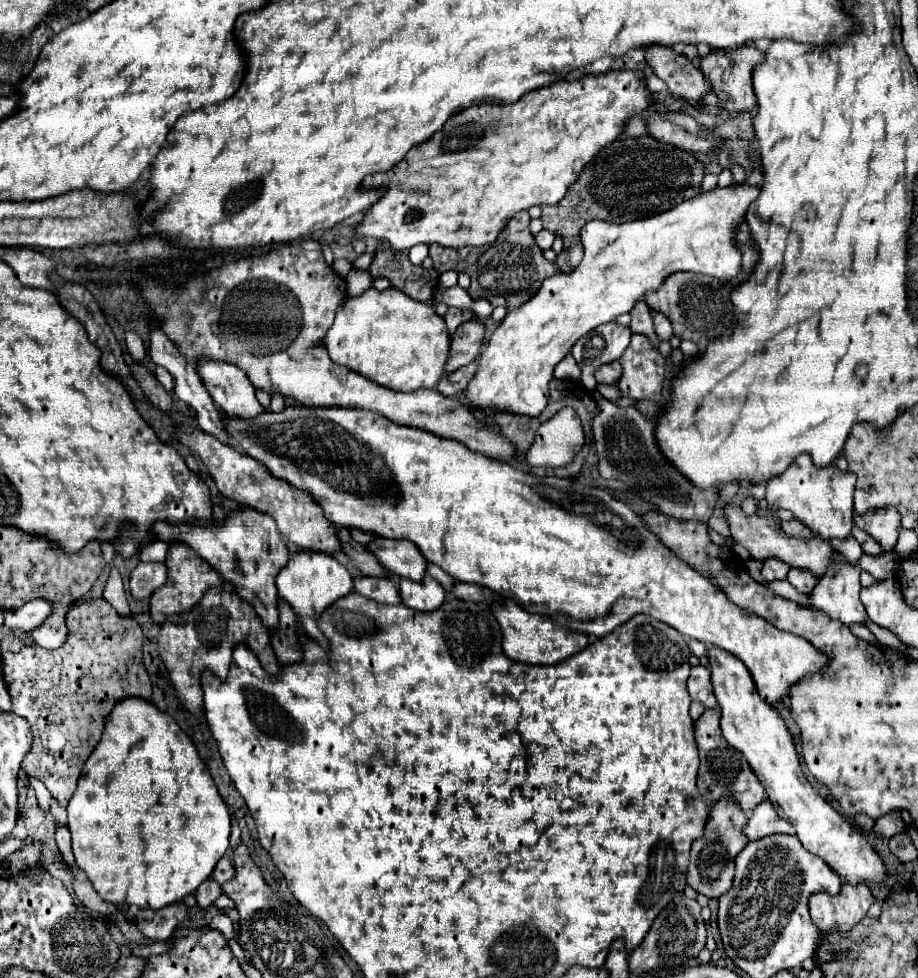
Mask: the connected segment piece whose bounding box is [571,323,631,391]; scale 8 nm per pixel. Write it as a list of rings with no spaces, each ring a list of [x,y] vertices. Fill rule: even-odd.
[[[605,323],[601,327],[595,327],[587,335],[583,335],[575,345],[571,355],[575,357],[577,365],[583,371],[581,383],[589,389],[595,391],[595,379],[593,371],[605,363],[617,361],[623,351],[627,349],[631,339],[629,327],[617,325],[617,323]]]

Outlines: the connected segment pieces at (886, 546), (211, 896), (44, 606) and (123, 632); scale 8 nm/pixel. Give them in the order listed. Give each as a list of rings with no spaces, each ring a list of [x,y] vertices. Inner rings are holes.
[[[873,511],[873,515],[855,515],[855,525],[869,533],[883,551],[893,551],[899,539],[901,515],[897,511]]]
[[[207,879],[207,881],[203,881],[199,887],[197,887],[197,891],[195,891],[195,899],[197,899],[197,903],[199,903],[199,907],[209,907],[209,905],[213,905],[219,897],[221,897],[221,885],[215,881],[215,879]]]
[[[33,599],[17,611],[5,611],[5,625],[11,631],[35,631],[53,613],[53,603],[49,599]]]
[[[91,599],[73,605],[67,629],[67,641],[55,651],[45,651],[35,643],[25,643],[13,633],[7,633],[1,639],[1,669],[11,695],[11,709],[29,719],[33,727],[33,749],[21,763],[21,769],[27,777],[43,781],[53,799],[63,807],[69,803],[77,787],[83,763],[101,739],[103,723],[111,709],[129,695],[151,701],[151,681],[143,665],[143,631],[135,619],[121,619],[105,599]]]

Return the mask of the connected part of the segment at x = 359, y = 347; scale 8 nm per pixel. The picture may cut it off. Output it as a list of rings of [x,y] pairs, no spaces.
[[[371,287],[359,297],[345,299],[323,343],[337,365],[349,367],[383,387],[415,391],[433,389],[445,375],[451,335],[445,319],[431,305],[415,301],[395,287],[385,291]]]

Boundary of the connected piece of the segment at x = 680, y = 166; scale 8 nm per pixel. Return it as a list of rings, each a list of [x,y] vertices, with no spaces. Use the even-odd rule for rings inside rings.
[[[649,135],[621,137],[609,143],[569,187],[565,201],[543,205],[543,229],[563,239],[563,251],[557,255],[557,267],[571,273],[581,263],[579,231],[591,219],[609,219],[615,223],[659,215],[701,193],[703,165],[673,145],[663,145]]]

